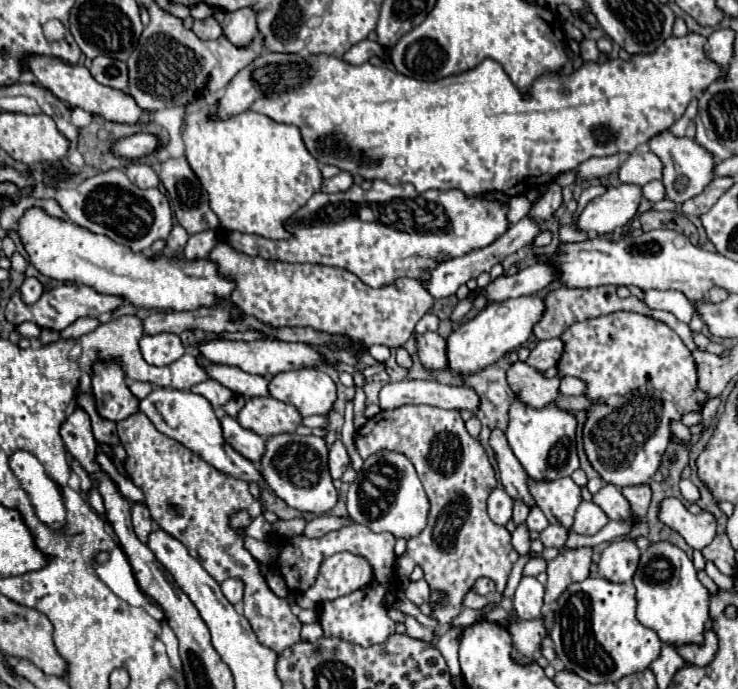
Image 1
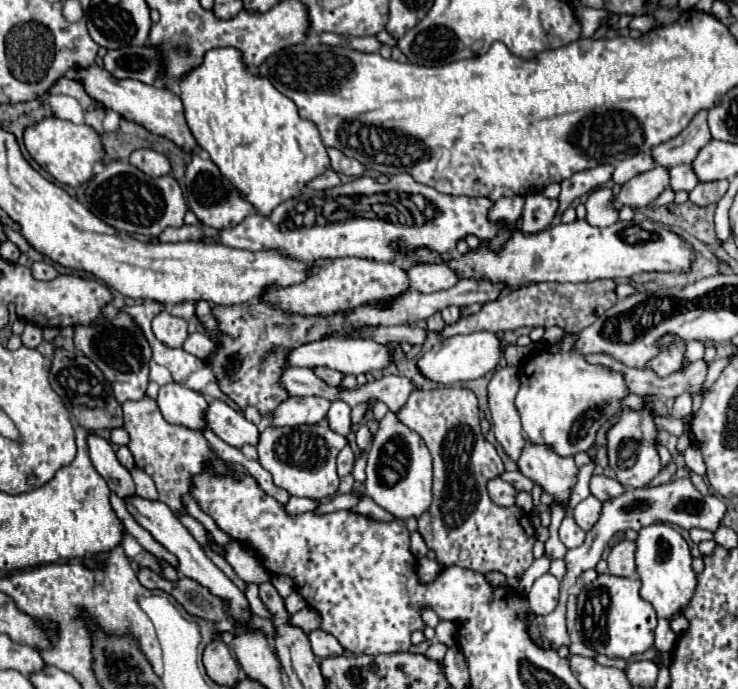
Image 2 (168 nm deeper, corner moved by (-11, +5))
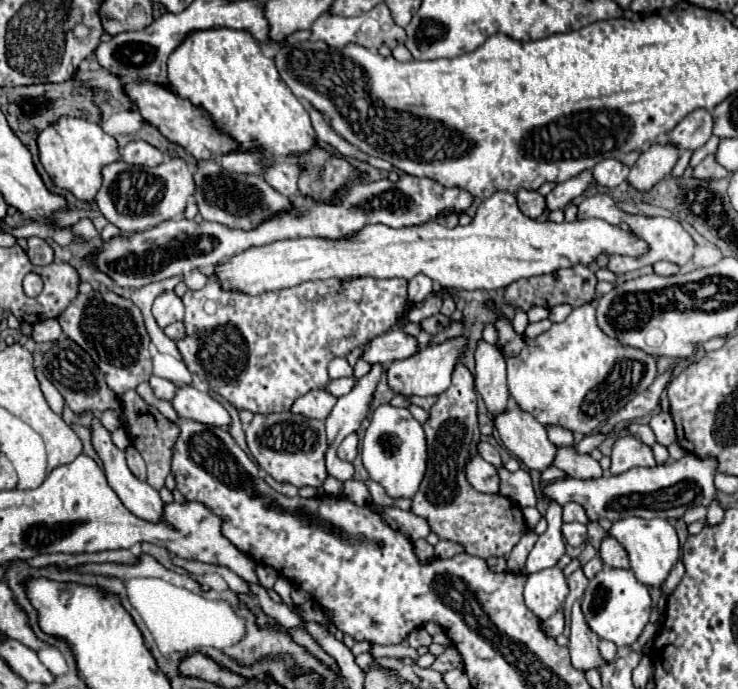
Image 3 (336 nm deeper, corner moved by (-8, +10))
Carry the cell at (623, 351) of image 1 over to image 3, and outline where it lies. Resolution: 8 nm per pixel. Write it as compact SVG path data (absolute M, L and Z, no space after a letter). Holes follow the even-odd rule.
M632 435L618 437L618 441L612 447L612 475L626 473L632 467L654 467L654 455L648 445L644 445L640 439L634 439Z

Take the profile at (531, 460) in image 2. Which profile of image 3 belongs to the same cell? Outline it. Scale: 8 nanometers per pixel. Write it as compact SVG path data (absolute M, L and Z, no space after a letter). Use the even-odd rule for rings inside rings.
M516 403L494 417L494 427L506 449L528 469L544 471L552 465L556 445L550 443L544 425L540 425L530 413L524 413Z

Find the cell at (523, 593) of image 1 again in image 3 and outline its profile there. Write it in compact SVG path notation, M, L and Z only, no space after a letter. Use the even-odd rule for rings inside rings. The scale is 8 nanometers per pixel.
M550 567L528 575L524 587L524 603L538 617L548 619L562 609L568 595L568 583L560 567Z

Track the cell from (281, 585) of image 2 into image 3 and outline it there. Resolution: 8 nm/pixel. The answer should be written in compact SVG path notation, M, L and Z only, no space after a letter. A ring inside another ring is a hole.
M280 577L278 581L276 581L276 585L274 585L274 591L282 597L282 601L288 605L288 607L292 607L294 609L294 603L292 603L292 599L290 599L290 583L288 583L288 579L284 579L284 577Z

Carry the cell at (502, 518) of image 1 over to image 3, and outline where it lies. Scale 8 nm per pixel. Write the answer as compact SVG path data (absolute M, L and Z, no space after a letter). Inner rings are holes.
M480 455L472 457L466 465L468 483L480 493L498 493L498 471L494 465L484 461Z

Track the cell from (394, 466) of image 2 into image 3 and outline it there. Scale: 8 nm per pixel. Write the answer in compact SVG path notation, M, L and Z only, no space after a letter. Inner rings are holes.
M392 405L376 407L362 441L362 461L370 479L380 483L388 495L412 499L426 471L426 439L422 425L408 409Z

